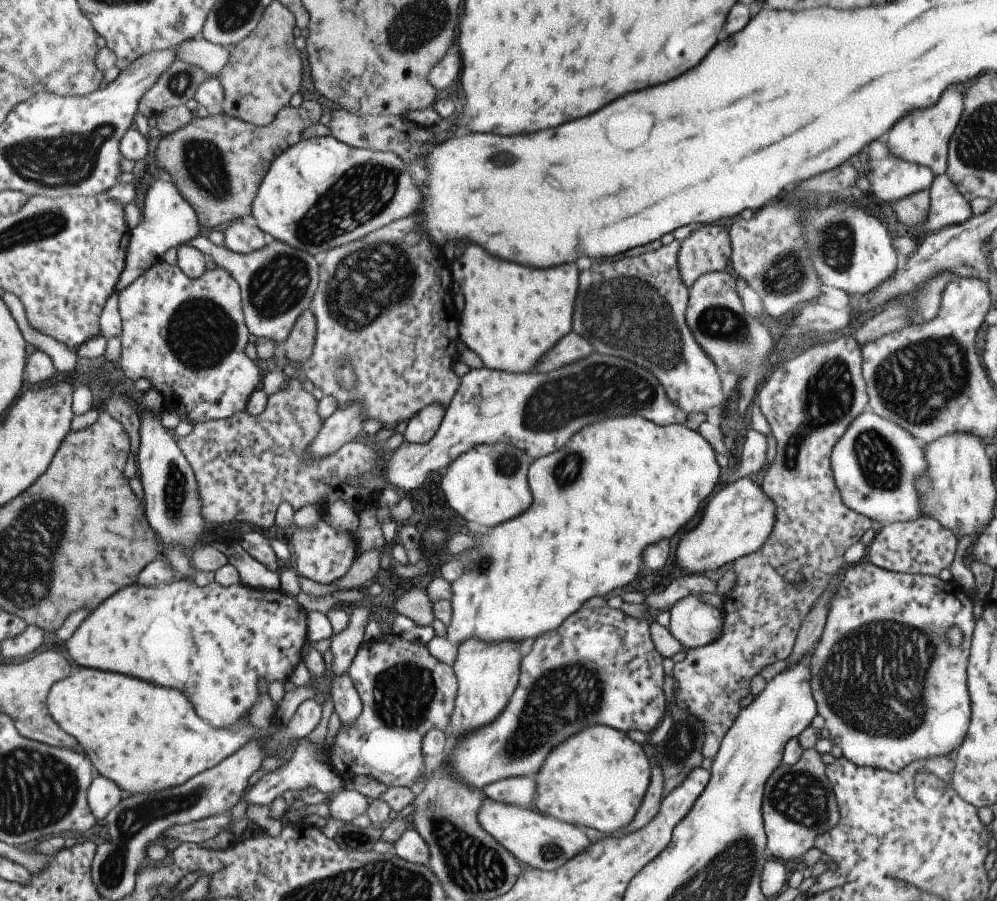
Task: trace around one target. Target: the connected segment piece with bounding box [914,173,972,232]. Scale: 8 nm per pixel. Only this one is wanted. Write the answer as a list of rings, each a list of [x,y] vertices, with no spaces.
[[[945,173],[933,177],[927,192],[930,196],[929,210],[923,224],[915,226],[915,230],[934,232],[933,230],[965,222],[972,215],[969,201],[957,192]]]

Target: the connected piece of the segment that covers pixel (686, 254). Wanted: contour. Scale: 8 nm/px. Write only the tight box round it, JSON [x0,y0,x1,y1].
[677,224,730,288]

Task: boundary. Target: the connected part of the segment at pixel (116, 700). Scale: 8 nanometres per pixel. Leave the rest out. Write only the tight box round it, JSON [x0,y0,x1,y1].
[45,666,321,795]

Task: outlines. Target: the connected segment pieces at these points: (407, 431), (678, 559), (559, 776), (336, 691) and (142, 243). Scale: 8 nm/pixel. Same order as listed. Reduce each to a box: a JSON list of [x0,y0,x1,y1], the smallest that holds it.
[[403,404,445,443],[673,477,775,576],[532,725,651,834],[329,672,361,726],[113,174,199,294]]

